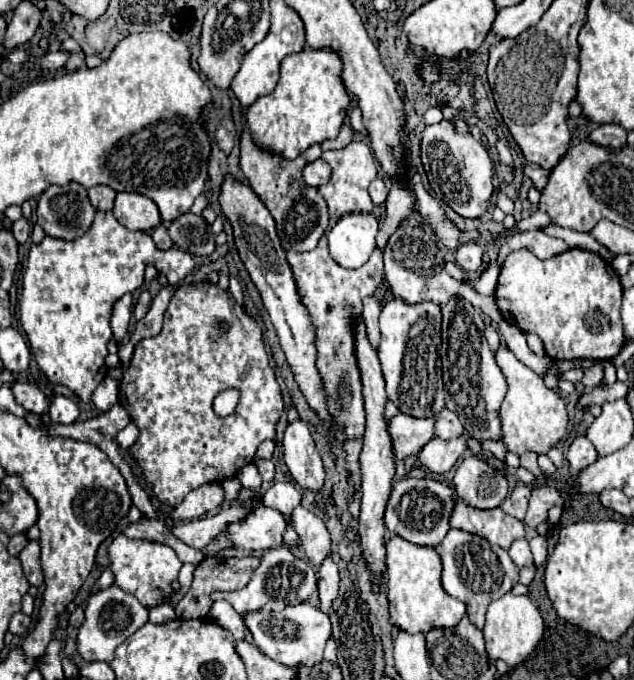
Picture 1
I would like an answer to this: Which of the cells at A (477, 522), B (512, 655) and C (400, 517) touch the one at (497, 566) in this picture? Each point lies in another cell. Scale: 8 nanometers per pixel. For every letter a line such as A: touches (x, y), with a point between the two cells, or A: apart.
A: touches (481, 537)
B: touches (489, 604)
C: touches (443, 538)

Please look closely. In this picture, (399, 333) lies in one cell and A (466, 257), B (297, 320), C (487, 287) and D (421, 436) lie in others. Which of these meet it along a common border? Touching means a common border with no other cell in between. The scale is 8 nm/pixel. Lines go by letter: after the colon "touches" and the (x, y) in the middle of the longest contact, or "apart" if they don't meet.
A: apart
B: apart
C: apart
D: touches (415, 416)

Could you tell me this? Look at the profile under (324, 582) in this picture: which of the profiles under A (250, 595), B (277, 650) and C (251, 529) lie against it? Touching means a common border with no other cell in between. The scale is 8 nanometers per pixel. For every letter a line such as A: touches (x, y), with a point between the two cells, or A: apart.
A: touches (317, 582)
B: touches (323, 612)
C: apart

